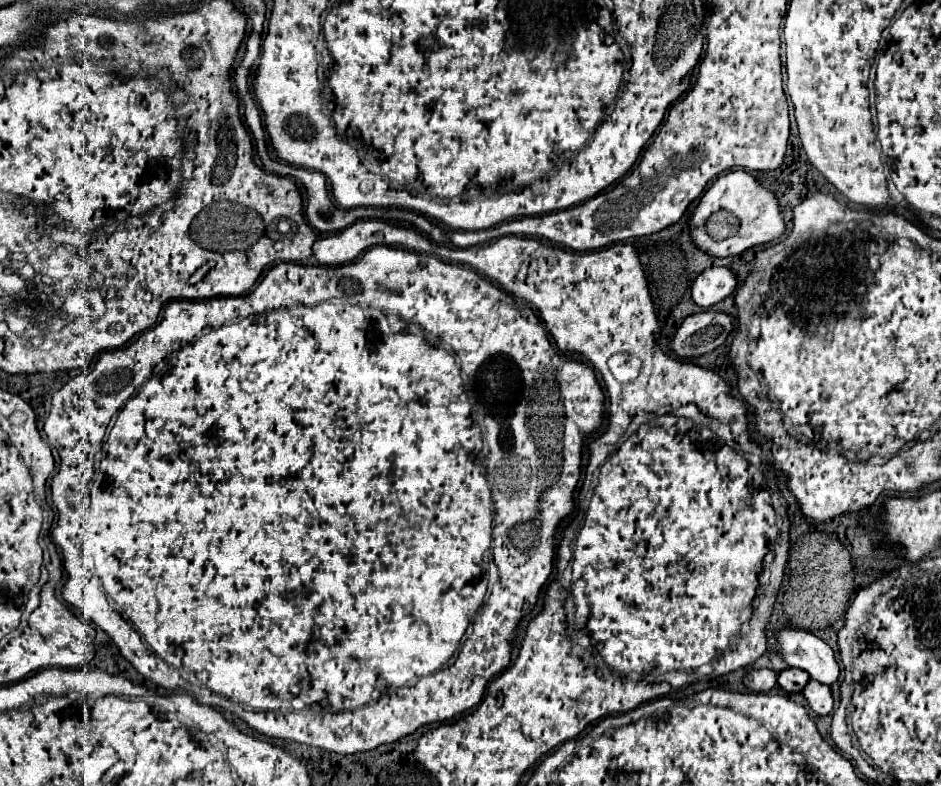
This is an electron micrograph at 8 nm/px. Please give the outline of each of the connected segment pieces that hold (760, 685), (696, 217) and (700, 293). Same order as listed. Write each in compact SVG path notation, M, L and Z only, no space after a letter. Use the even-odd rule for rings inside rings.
M752 668L752 670L748 670L748 674L742 678L742 682L744 682L744 686L746 686L748 690L752 690L752 692L770 692L770 690L776 686L776 672L766 670L766 668L762 668L762 670Z
M734 170L728 172L726 176L720 176L700 198L690 218L690 240L712 258L742 254L744 250L756 244L766 244L782 234L784 234L784 220L776 196L770 190L756 184L756 180L742 170ZM734 214L738 214L740 220ZM704 222L706 222L706 230L704 230Z
M708 268L692 284L692 300L708 308L736 290L736 276L728 268Z

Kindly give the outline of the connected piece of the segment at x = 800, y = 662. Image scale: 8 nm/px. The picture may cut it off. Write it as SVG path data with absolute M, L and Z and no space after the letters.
M772 630L780 646L784 662L792 668L800 668L810 674L810 678L822 684L834 684L840 676L838 662L832 648L806 630Z

